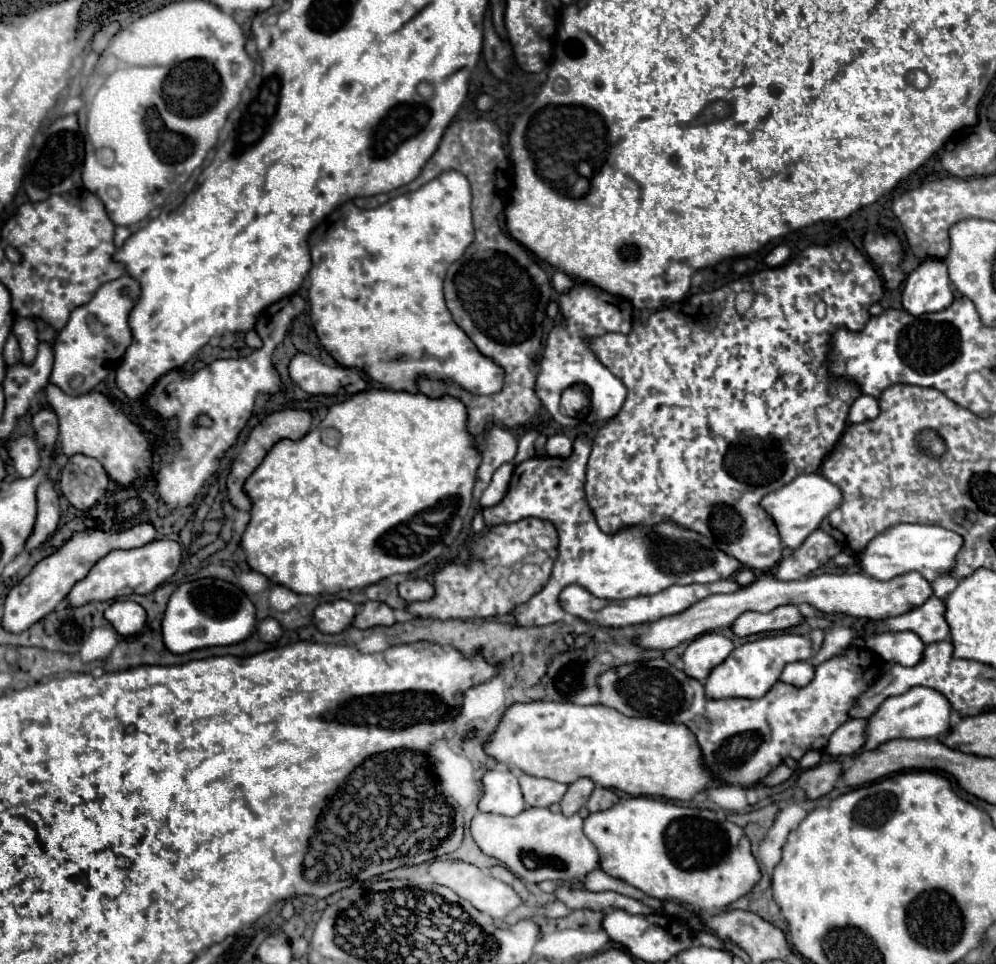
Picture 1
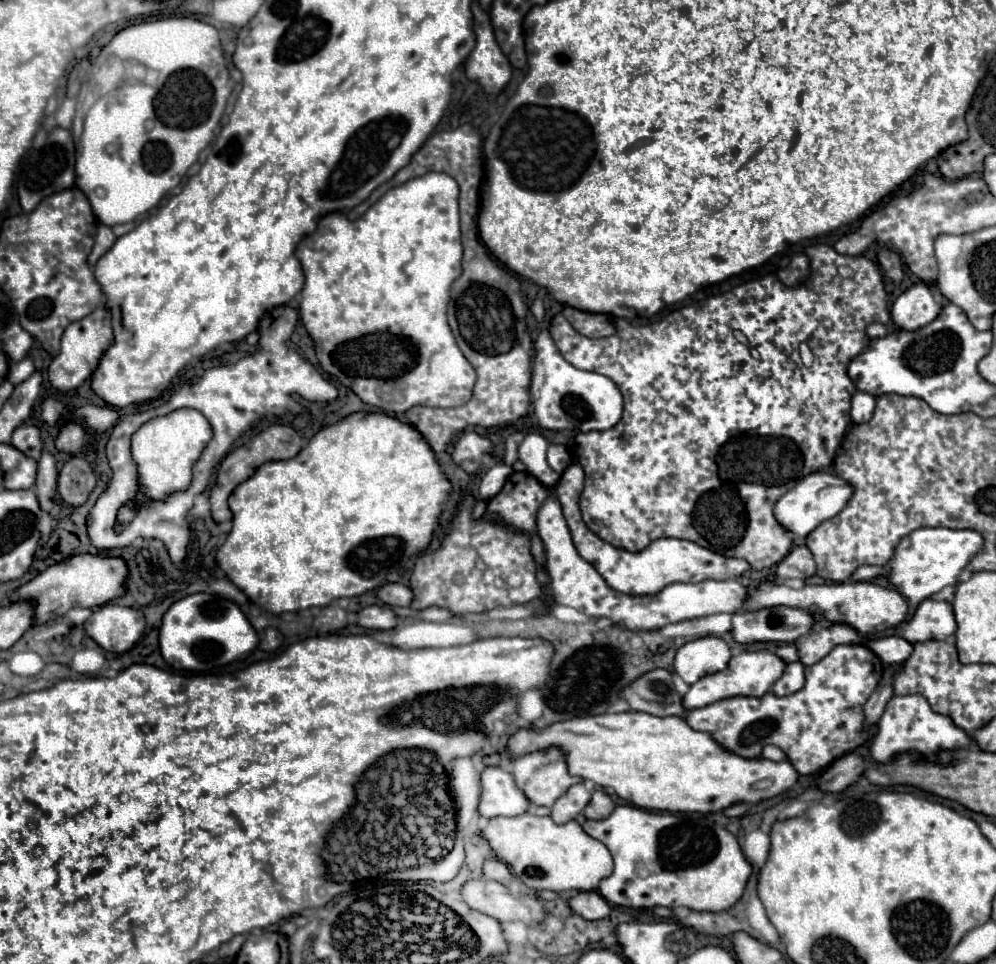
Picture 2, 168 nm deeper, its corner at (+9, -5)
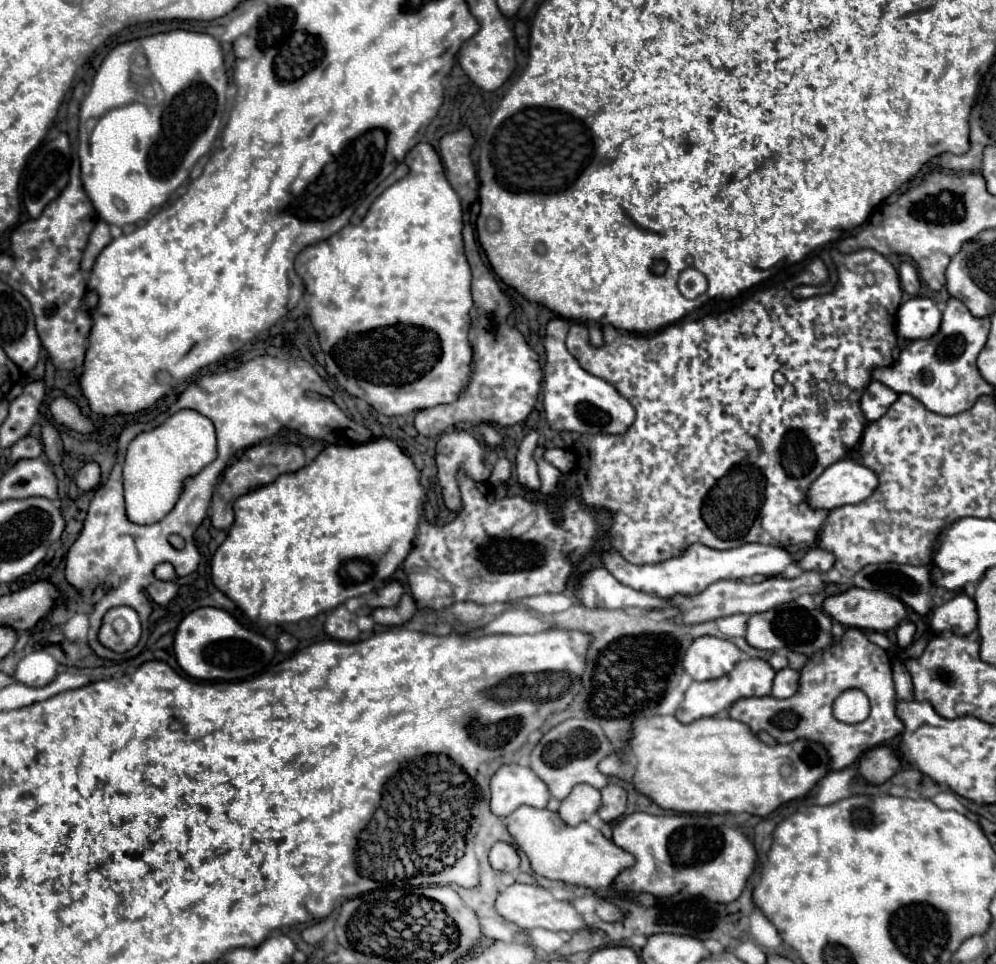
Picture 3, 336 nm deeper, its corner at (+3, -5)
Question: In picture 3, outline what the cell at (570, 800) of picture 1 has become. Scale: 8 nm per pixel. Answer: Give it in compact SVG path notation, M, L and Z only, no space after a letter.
M579 784L573 788L573 792L561 800L559 816L563 818L565 824L577 826L581 822L587 822L601 806L601 792L595 790L593 786Z

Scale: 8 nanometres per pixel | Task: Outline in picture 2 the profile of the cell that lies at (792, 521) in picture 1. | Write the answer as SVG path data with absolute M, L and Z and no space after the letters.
M813 472L807 478L803 478L801 482L797 482L795 488L791 488L789 492L785 492L773 506L773 514L775 520L789 530L791 534L795 534L797 538L805 538L809 536L823 520L829 520L833 516L837 516L843 506L849 502L853 494L853 488L841 480L839 476L831 474L831 472Z

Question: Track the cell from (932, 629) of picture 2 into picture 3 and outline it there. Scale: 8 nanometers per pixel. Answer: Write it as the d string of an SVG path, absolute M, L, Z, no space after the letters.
M965 592L957 594L943 606L935 608L931 620L931 632L953 632L959 636L967 636L977 630L977 604Z

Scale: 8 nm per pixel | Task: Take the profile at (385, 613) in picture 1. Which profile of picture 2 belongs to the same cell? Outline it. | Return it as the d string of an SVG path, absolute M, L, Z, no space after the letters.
M381 604L365 606L357 616L359 616L357 624L369 630L389 630L389 628L395 628L397 624L397 618L389 610L389 606L381 606Z

